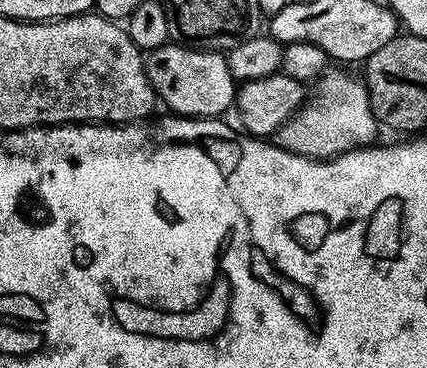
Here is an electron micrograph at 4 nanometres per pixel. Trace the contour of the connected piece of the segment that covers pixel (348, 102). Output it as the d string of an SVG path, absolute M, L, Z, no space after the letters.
M331 72L318 86L319 99L315 106L304 105L299 113L280 128L277 135L278 145L306 158L326 160L357 150L361 146L372 145L378 139L375 137L379 134L381 122L371 104L371 92L362 77L354 78L351 74Z

